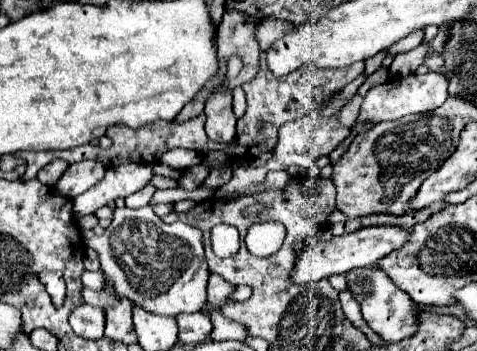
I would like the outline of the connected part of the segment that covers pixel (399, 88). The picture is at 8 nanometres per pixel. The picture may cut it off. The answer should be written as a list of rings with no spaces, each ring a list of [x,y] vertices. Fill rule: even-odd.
[[[427,72],[427,74],[409,74],[405,78],[389,78],[385,84],[375,86],[367,92],[365,102],[361,106],[359,122],[383,122],[383,120],[397,120],[407,114],[421,114],[439,108],[449,98],[449,82],[445,76]]]

